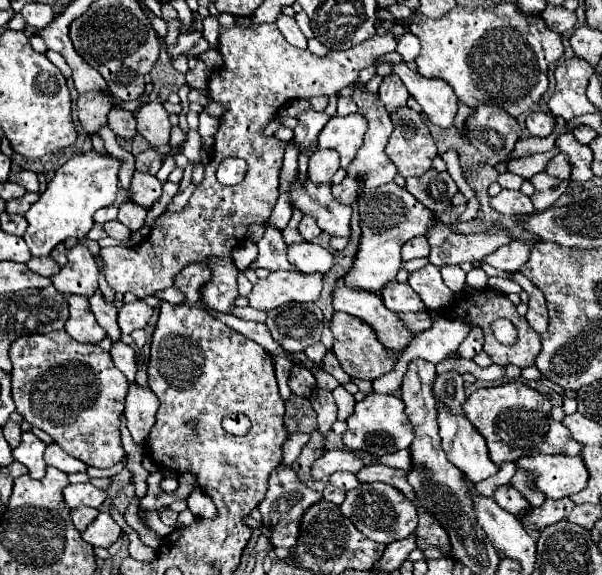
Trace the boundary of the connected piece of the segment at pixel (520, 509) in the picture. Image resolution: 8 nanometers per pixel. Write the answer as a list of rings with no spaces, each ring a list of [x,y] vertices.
[[[510,485],[498,487],[498,491],[494,491],[494,501],[496,501],[502,509],[506,509],[508,513],[512,513],[512,515],[516,515],[516,517],[524,515],[524,509],[528,509],[526,499],[524,499],[514,487],[510,487]]]

